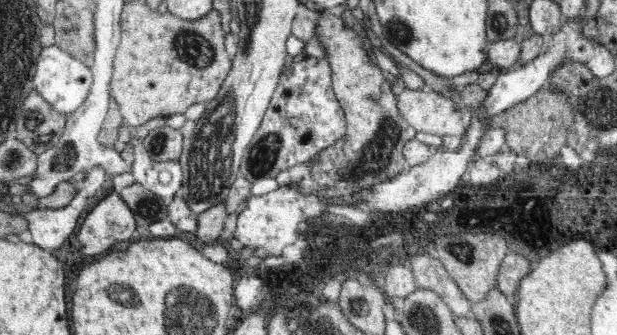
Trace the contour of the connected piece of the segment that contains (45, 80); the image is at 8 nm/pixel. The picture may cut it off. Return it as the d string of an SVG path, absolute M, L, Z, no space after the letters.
M56 45L41 49L37 68L33 77L33 88L40 92L40 96L57 111L68 117L74 113L88 97L93 84L93 71L85 61L77 60Z

